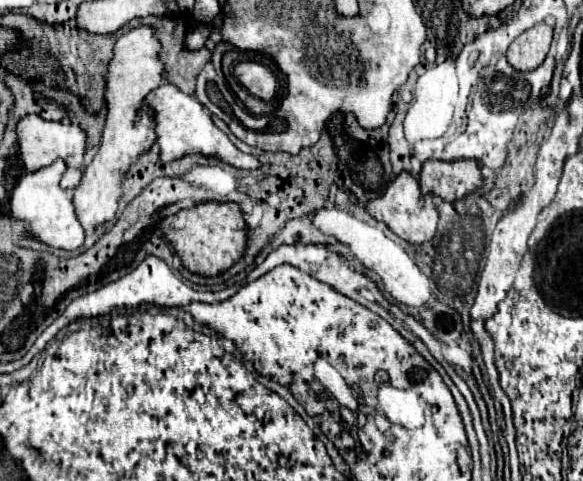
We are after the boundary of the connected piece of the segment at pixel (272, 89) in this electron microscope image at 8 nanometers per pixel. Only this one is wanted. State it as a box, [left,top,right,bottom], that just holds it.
[234,63,276,101]

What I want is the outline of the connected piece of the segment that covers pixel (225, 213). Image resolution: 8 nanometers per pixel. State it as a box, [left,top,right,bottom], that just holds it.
[162,201,246,275]

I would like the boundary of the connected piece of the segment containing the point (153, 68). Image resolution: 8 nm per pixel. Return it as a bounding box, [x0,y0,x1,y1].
[74,27,164,231]

